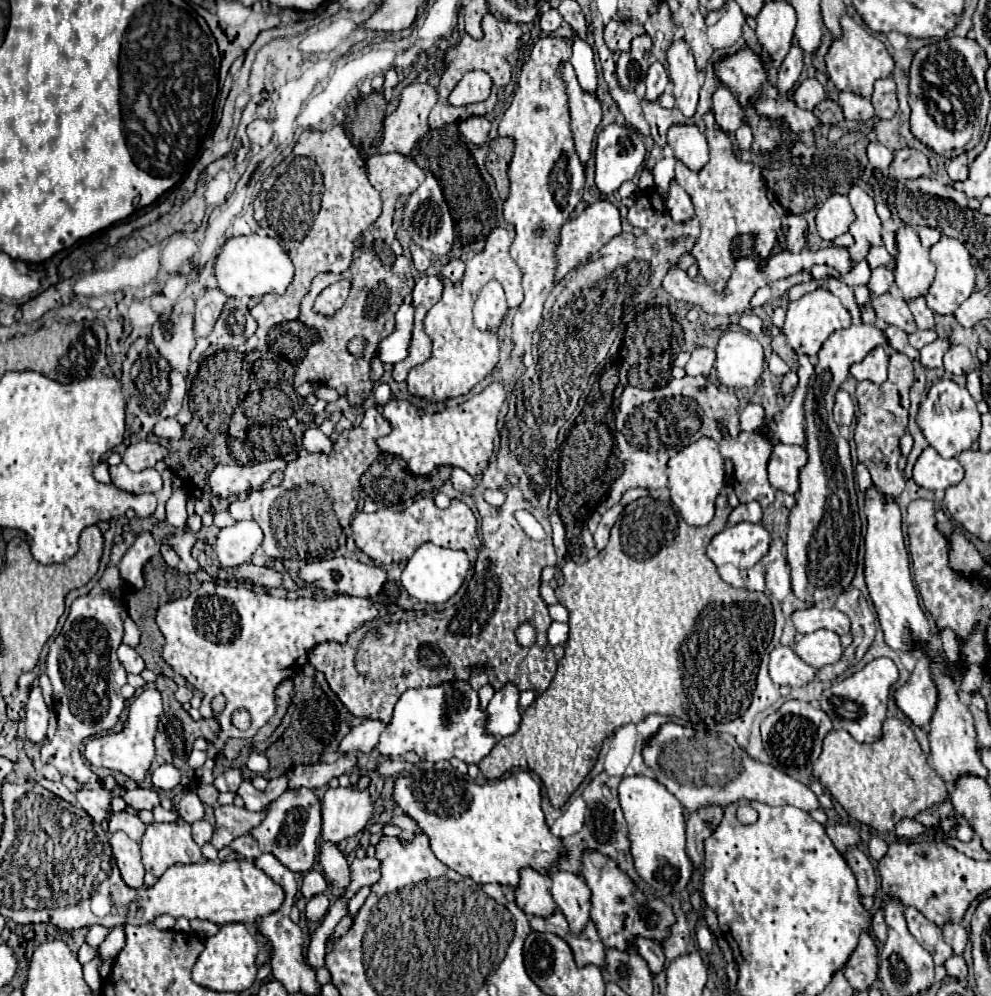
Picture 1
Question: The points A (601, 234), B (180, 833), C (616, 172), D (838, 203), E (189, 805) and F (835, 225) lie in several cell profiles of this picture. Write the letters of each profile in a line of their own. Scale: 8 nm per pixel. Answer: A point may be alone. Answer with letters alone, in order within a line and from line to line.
A
B
C
D F
E

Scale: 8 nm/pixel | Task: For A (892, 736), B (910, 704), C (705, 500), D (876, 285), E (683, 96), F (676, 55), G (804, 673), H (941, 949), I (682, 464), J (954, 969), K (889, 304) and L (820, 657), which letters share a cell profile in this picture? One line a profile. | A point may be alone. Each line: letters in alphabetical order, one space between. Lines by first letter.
A
B
C I
D
E F
G
H
J
K
L

